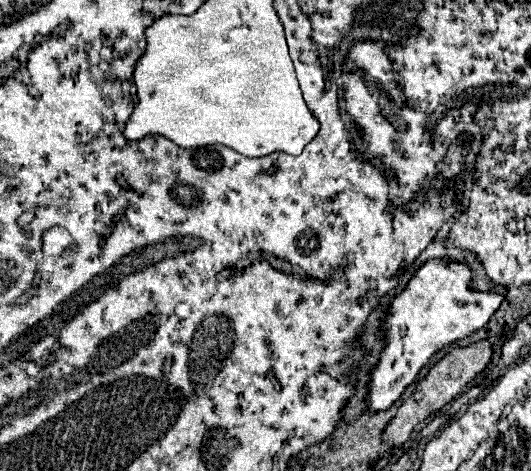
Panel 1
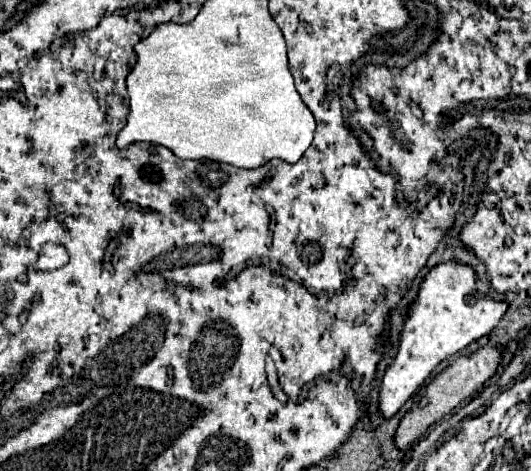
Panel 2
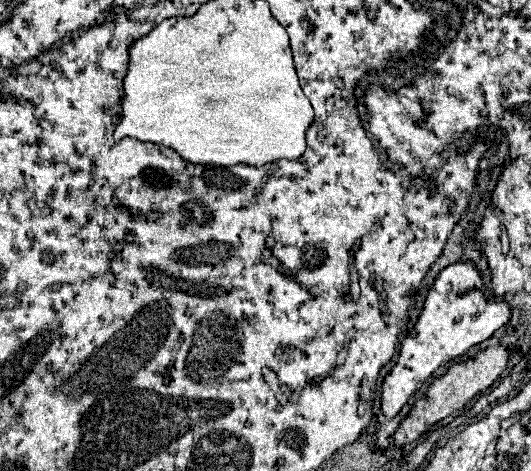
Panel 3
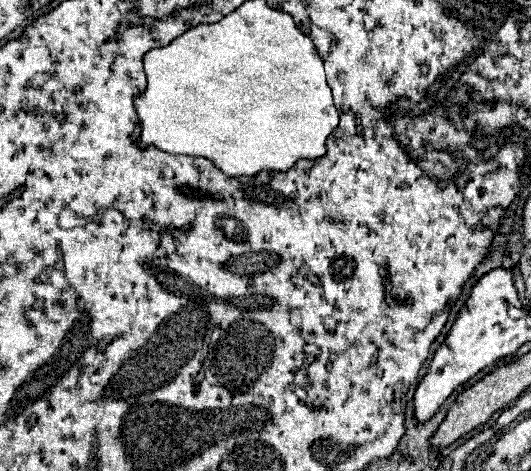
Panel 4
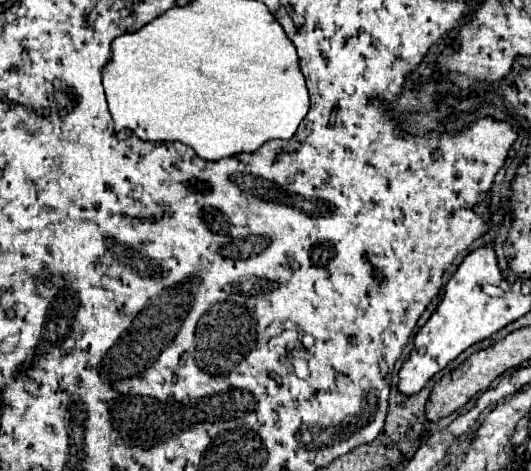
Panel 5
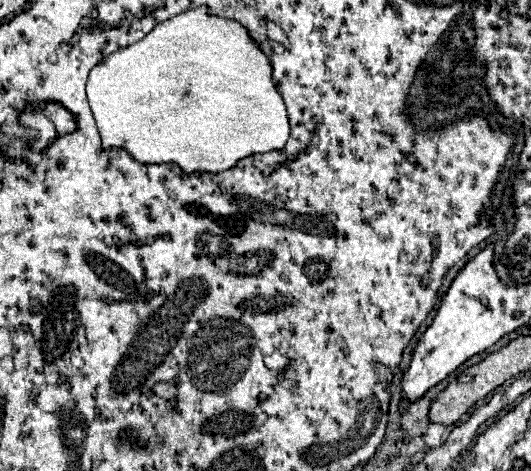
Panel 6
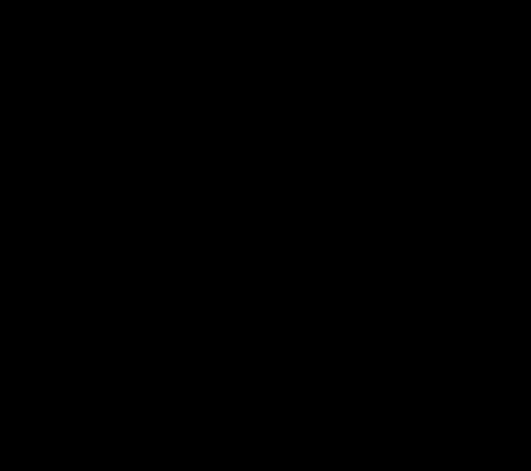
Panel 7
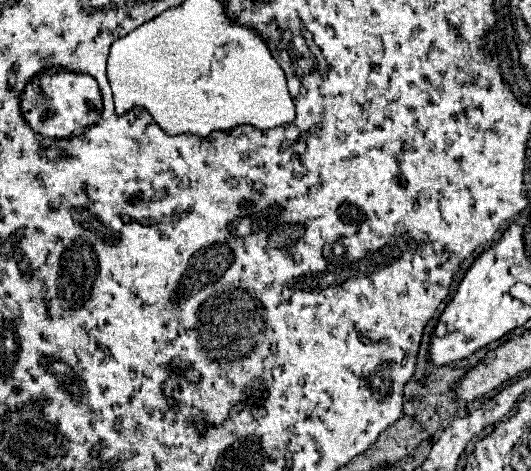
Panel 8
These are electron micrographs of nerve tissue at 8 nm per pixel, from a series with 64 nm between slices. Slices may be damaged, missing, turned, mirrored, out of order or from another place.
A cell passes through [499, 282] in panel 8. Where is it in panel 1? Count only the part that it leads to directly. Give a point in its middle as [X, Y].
[438, 307]

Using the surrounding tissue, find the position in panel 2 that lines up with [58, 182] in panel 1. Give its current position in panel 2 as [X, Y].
[56, 196]

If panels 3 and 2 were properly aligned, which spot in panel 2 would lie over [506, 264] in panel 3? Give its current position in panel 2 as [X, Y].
[509, 257]

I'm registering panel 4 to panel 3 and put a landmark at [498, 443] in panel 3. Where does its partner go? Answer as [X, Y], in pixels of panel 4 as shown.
[524, 454]

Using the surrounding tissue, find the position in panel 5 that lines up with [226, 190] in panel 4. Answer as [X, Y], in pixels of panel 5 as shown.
[201, 177]

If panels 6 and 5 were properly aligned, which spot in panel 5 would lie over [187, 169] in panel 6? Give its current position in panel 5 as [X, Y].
[200, 148]

